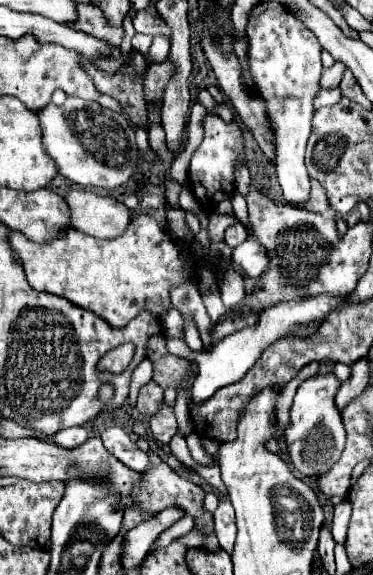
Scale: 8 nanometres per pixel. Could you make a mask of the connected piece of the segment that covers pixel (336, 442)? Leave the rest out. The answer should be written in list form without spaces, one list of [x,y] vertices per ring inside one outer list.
[[[318,375],[304,381],[294,397],[290,407],[290,423],[284,431],[286,451],[292,465],[302,477],[320,477],[340,459],[346,443],[346,431],[340,417],[340,411],[334,403],[334,397],[340,389],[340,381],[332,375]]]

